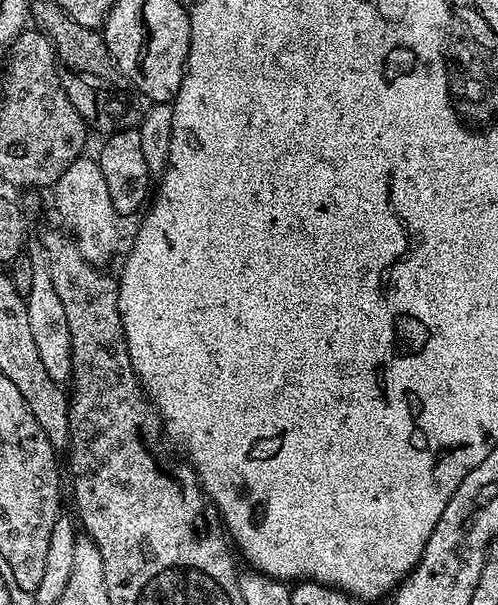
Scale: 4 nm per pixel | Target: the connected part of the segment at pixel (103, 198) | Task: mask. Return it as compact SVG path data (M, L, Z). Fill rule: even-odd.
M81 156L62 172L56 181L56 210L60 213L63 229L67 231L78 252L91 266L107 267L107 262L116 254L120 246L121 215L114 208L114 200L110 200L110 191L106 188L106 179L102 176L102 168L95 157Z

